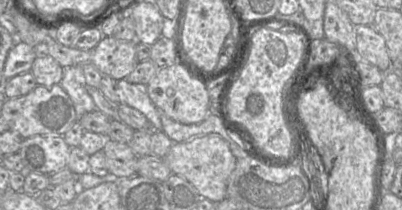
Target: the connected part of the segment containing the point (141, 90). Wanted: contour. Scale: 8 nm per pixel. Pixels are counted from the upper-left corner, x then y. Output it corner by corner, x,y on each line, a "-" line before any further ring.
126,78
118,80
118,83
123,93
123,103
143,113
153,125
154,131
162,131
159,110
155,107
148,95
147,85
133,84

